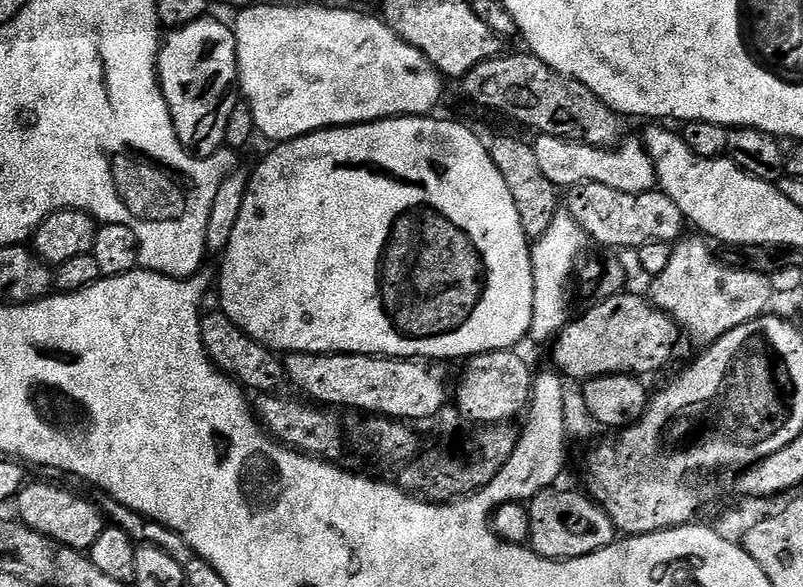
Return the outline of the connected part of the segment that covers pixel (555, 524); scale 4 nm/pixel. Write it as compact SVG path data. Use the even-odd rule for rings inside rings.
M553 486L532 497L527 509L532 522L530 547L533 552L547 560L573 560L616 543L618 533L606 510L580 492L563 492L560 486Z

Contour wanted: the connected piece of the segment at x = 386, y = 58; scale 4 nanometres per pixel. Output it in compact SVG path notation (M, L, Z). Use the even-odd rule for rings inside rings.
M256 4L241 8L235 13L236 70L238 88L254 114L258 126L264 124L296 124L295 135L307 136L309 132L321 132L324 128L343 128L349 124L369 124L372 120L389 120L395 116L427 116L435 113L444 96L445 77L414 46L410 46L379 15L367 16L364 12L351 12L348 8L319 8L316 4Z

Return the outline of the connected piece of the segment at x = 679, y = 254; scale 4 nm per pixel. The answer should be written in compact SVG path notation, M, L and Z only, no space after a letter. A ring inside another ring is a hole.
M681 238L672 244L666 270L651 277L650 303L653 308L661 308L687 339L689 336L699 346L707 346L722 338L722 334L765 315L769 311L768 303L774 300L774 293L769 277L743 272L724 263L708 249L707 239L688 239Z

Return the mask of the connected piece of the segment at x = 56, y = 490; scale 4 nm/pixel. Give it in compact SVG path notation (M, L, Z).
M25 483L15 498L14 507L15 515L27 528L82 553L91 550L94 542L98 542L98 534L106 527L104 515L91 499L83 500L78 493L60 484Z

